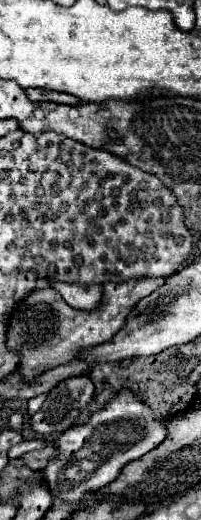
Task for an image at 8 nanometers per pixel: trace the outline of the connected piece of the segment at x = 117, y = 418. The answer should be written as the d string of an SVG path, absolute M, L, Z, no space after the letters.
M123 391L123 395L117 395L105 409L91 415L87 425L71 427L57 439L59 457L49 461L41 475L49 483L53 497L77 501L81 493L111 483L125 463L155 449L165 435L165 421L155 421L147 405L141 405L133 393Z

